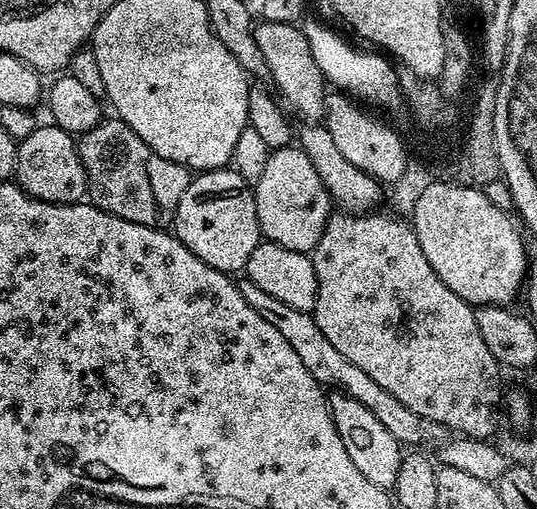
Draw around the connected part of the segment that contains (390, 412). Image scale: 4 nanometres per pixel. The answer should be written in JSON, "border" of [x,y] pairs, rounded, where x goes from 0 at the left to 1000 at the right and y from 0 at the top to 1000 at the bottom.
{"border":[[[464,552],[447,554],[445,566],[449,583],[456,583],[456,591],[464,591],[464,599],[471,599],[471,607],[479,607],[479,615],[486,615],[486,623],[493,623],[493,631],[501,631],[501,639],[510,639],[523,654],[523,662],[531,662],[538,670],[538,678],[546,678],[553,701],[561,701],[568,725],[575,725],[575,733],[583,733],[583,741],[592,752],[600,752],[603,762],[622,764],[626,770],[672,788],[672,796],[680,796],[687,804],[687,811],[695,811],[695,819],[702,819],[702,827],[709,827],[709,835],[717,835],[717,843],[724,843],[724,851],[732,851],[732,859],[747,874],[780,882],[790,876],[786,870],[812,868],[810,872],[816,872],[827,861],[829,841],[823,831],[799,827],[799,819],[784,819],[777,811],[769,811],[769,804],[747,796],[747,788],[739,788],[739,780],[732,780],[732,772],[724,772],[724,764],[709,764],[709,756],[702,756],[702,749],[695,749],[695,741],[687,741],[687,733],[680,733],[680,725],[657,717],[657,709],[650,709],[650,701],[642,701],[631,692],[615,674],[613,662],[605,662],[605,654],[598,654],[581,613],[544,607],[540,599],[531,599],[531,591],[516,591],[516,583],[507,583],[501,576],[493,576],[493,568],[486,568]]]}

